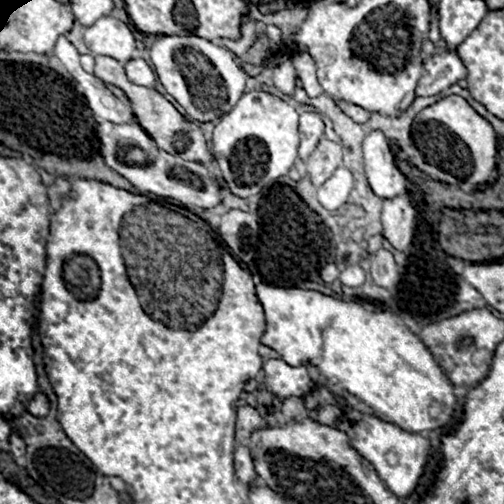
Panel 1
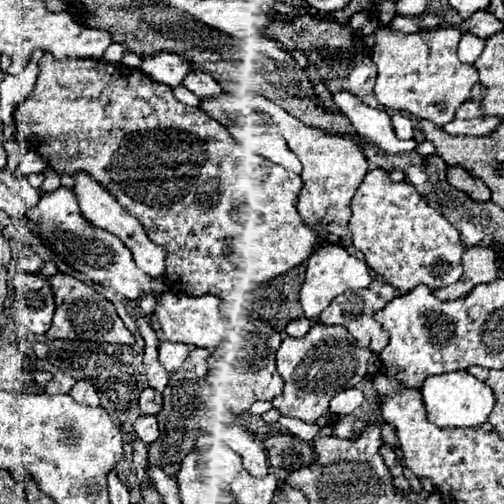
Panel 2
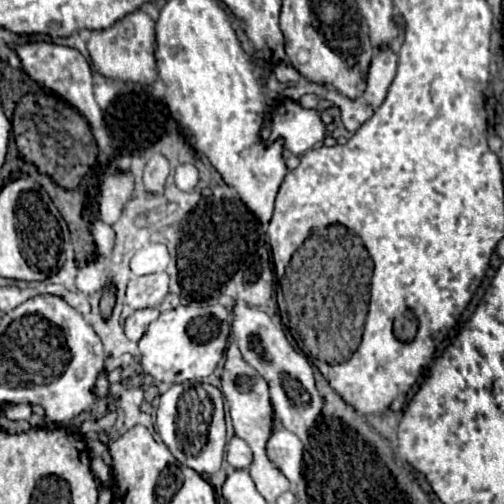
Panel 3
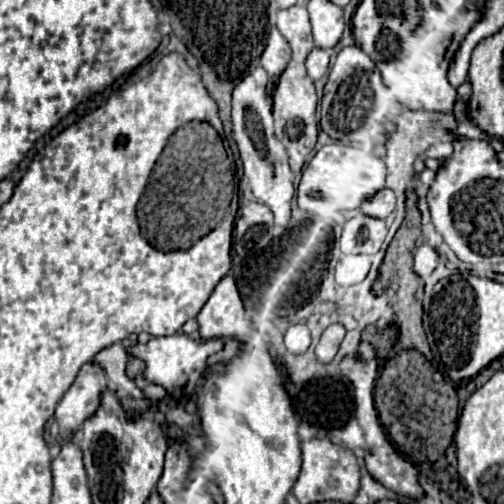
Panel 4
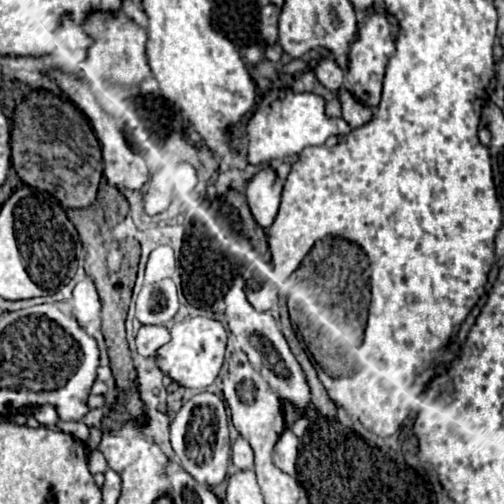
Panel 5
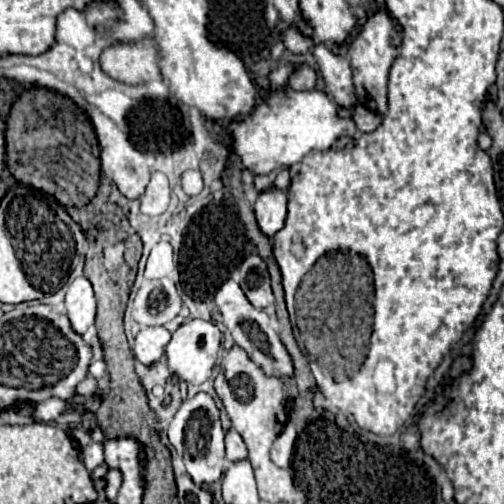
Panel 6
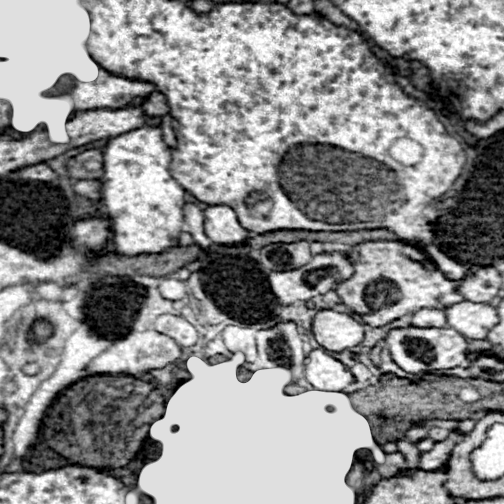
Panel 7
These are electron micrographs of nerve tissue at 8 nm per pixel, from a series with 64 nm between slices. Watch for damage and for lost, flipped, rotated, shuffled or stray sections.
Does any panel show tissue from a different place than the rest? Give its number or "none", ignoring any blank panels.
2

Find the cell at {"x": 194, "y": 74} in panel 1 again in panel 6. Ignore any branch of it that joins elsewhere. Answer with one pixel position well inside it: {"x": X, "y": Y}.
{"x": 195, "y": 430}

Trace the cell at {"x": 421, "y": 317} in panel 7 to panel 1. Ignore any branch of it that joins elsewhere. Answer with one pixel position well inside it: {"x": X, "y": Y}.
{"x": 137, "y": 70}

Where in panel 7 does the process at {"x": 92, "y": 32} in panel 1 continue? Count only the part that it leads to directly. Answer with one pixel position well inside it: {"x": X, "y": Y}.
{"x": 473, "y": 318}

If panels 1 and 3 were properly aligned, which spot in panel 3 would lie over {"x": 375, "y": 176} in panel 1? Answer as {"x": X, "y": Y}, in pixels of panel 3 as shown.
{"x": 108, "y": 246}

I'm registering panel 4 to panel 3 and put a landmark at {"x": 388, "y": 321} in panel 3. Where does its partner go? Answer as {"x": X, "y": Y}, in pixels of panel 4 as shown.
{"x": 137, "y": 151}

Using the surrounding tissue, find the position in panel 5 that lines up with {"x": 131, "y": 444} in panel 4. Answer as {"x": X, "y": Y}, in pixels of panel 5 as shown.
{"x": 311, "y": 35}

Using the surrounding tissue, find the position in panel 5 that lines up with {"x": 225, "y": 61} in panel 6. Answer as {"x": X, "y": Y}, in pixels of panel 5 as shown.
{"x": 221, "y": 58}

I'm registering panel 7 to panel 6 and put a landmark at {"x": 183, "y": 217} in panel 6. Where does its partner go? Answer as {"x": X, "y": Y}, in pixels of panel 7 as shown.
{"x": 202, "y": 311}

